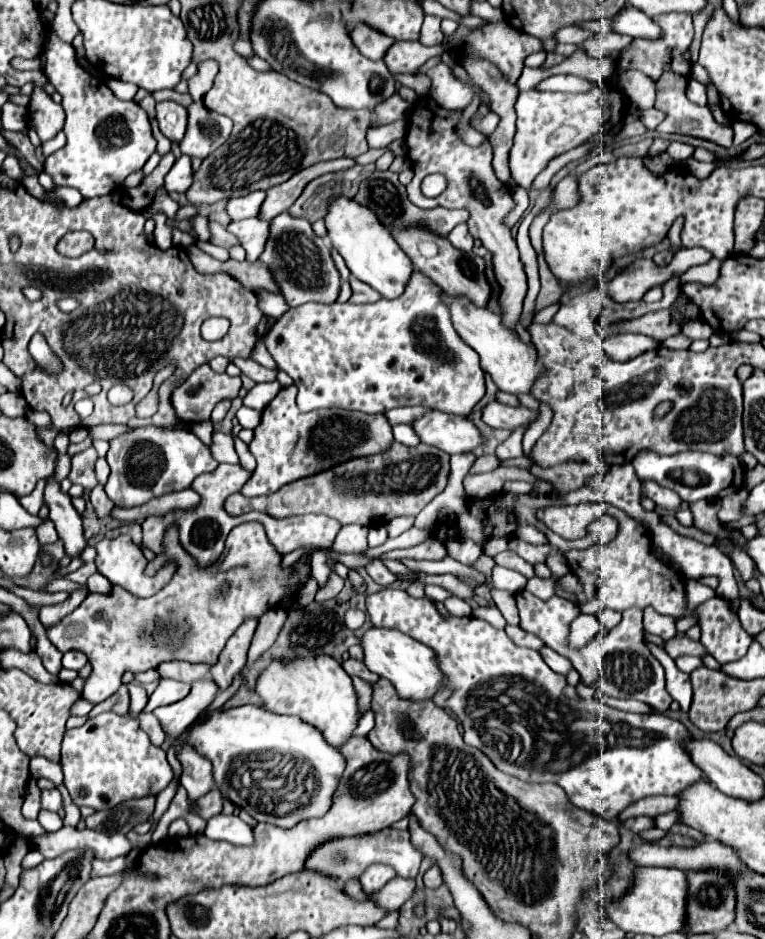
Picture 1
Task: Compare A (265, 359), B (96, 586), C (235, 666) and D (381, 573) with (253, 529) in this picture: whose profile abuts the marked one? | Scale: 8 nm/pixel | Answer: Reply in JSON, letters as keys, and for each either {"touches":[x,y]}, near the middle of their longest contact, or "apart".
{"A":"apart","B":{"touches":[101,592]},"C":{"touches":[231,636]},"D":"apart"}

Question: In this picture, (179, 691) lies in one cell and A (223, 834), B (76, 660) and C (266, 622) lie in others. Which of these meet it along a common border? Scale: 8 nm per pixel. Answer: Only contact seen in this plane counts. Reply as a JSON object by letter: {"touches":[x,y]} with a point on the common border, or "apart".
{"A":"apart","B":"apart","C":"apart"}

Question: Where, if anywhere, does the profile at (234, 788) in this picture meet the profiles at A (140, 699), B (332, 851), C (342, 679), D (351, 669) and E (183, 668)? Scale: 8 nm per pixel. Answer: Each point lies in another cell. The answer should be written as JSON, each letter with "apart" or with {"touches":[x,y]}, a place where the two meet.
{"A":"apart","B":"apart","C":{"touches":[304,722]},"D":"apart","E":"apart"}

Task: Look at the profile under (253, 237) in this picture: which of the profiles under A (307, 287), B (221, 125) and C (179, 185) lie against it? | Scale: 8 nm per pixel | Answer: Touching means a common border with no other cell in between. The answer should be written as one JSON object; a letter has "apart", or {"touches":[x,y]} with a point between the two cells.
{"A":{"touches":[266,241]},"B":"apart","C":"apart"}

